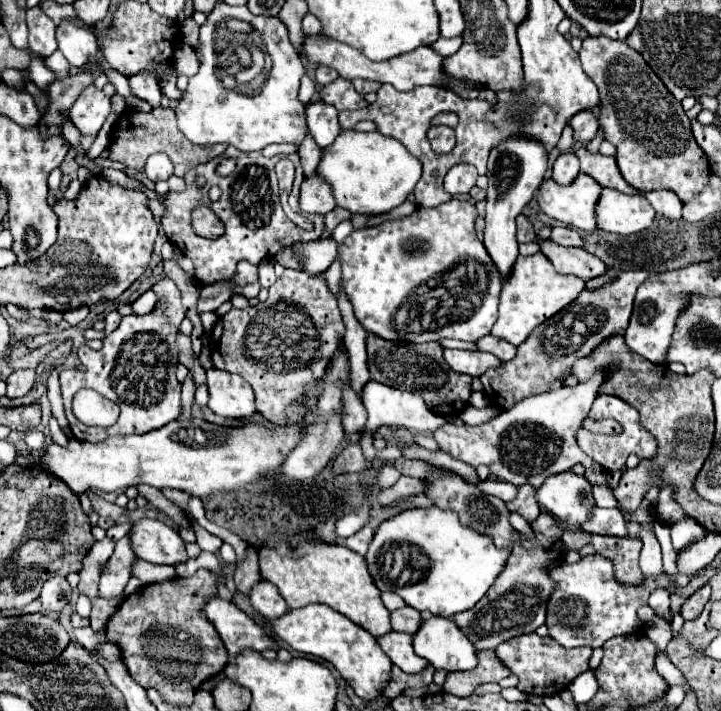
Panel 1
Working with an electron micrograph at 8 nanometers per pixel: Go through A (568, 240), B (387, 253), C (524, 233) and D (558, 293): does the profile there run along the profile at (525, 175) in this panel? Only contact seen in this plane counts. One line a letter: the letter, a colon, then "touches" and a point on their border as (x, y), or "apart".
A: apart
B: touches (492, 261)
C: touches (515, 229)
D: touches (512, 268)

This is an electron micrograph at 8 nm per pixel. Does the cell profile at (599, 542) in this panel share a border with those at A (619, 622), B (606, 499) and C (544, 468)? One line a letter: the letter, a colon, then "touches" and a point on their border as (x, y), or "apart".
A: touches (614, 573)
B: apart
C: apart

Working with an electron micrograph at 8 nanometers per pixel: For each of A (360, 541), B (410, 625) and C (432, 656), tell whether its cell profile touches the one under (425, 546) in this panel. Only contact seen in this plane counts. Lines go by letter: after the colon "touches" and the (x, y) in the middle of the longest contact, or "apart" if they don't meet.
A: touches (370, 543)
B: touches (416, 610)
C: touches (439, 616)

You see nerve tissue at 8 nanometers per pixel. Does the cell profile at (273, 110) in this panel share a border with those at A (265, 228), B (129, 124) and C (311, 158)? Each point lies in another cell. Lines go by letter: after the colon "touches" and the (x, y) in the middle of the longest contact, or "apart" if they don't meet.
A: touches (243, 150)
B: touches (193, 142)
C: touches (303, 138)

